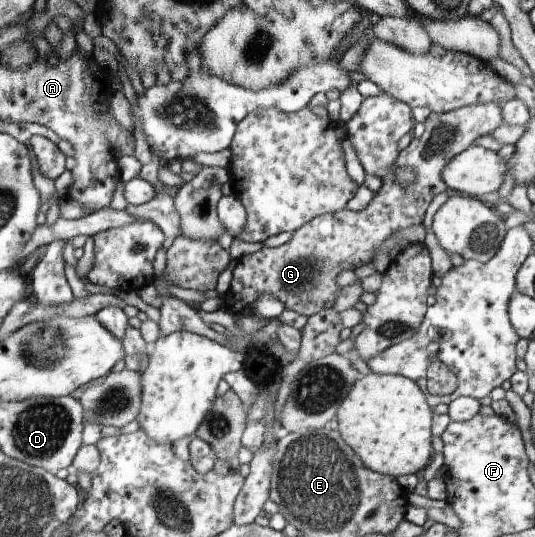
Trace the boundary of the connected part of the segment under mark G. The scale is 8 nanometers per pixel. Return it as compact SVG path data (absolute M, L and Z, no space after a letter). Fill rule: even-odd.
M487 103L461 107L442 115L431 113L424 122L423 134L416 139L412 138L410 144L400 150L396 159L396 169L414 169L416 179L410 185L394 186L393 173L388 173L381 177L382 187L364 210L353 212L344 209L315 217L293 232L287 244L277 248L264 246L255 253L241 257L232 267L231 287L223 298L225 306L234 309L242 304L244 315L260 320L262 317L258 317L254 313L256 309L252 308L259 295L273 295L286 309L307 317L324 308L332 308L340 293L340 287L336 284L337 273L343 269L355 270L370 264L374 253L394 231L423 225L424 213L432 199L447 189L442 179L444 167L456 155L472 146L478 137L491 135L503 124L501 106L502 103Z

